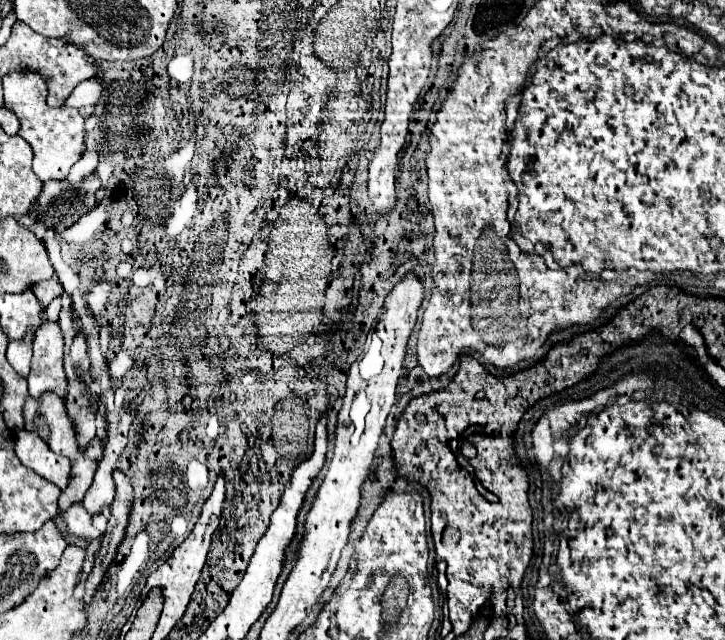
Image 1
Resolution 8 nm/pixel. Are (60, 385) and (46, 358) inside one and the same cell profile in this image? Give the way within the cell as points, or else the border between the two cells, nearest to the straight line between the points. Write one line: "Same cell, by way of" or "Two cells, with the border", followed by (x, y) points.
Same cell, by way of (52, 383)

